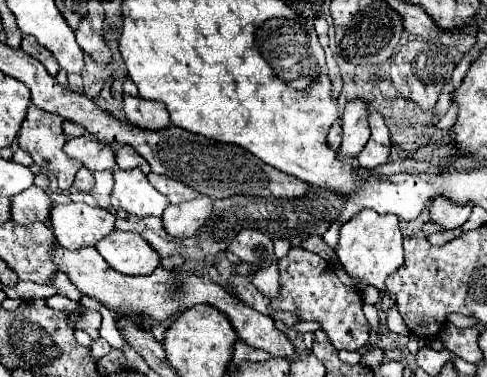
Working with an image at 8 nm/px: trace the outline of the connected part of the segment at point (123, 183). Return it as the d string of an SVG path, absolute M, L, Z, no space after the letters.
M133 168L133 170L115 170L115 188L113 188L113 198L119 200L121 208L127 214L133 216L161 216L163 208L169 206L169 200L155 190L147 176Z

